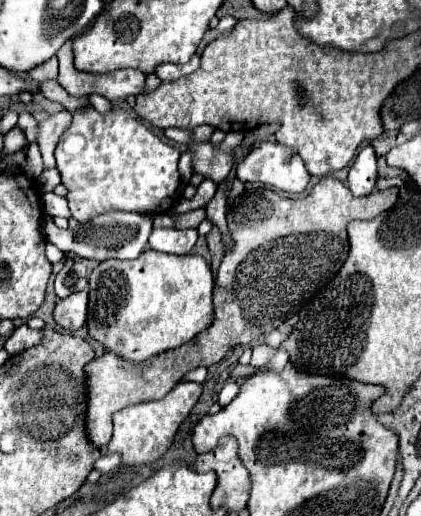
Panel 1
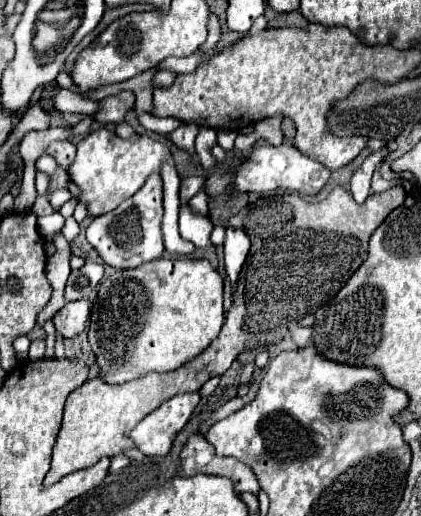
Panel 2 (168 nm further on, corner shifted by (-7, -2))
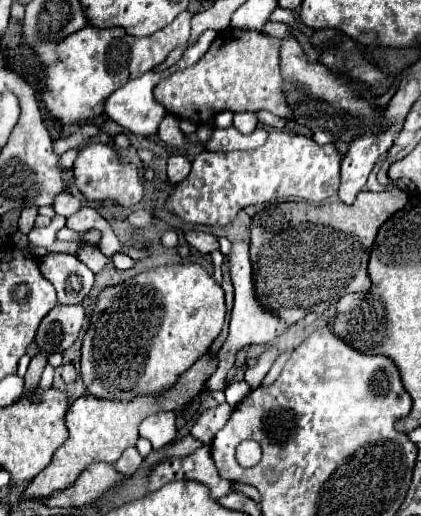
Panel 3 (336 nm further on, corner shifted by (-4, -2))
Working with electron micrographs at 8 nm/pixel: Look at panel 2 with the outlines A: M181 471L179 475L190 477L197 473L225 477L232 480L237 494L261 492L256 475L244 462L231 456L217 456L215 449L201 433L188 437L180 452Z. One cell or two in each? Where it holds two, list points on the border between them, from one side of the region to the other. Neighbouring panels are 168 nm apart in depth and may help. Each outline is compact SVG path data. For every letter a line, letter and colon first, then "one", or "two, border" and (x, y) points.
A: one

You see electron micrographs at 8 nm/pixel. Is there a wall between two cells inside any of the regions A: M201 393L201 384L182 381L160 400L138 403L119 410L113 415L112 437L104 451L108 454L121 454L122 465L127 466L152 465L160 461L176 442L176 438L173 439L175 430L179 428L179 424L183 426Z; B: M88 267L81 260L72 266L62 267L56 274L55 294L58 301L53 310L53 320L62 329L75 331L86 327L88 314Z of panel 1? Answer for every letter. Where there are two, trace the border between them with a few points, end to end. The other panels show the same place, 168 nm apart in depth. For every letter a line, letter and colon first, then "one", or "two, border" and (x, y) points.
A: one
B: two, border (86, 290), (79, 290), (58, 299)

